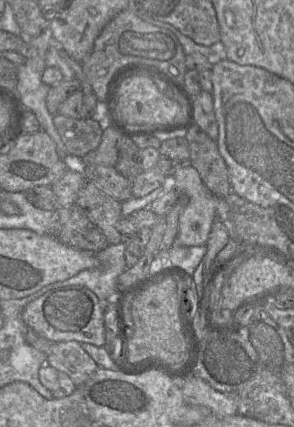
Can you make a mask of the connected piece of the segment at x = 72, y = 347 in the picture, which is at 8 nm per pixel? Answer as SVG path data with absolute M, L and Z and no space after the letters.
M77 341L56 343L47 355L46 364L66 373L76 386L90 379L99 367Z

